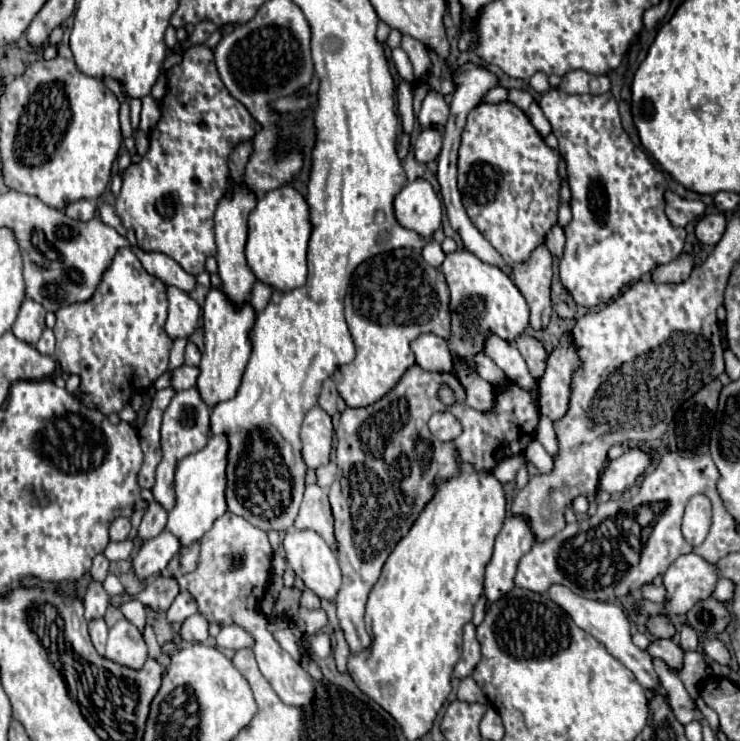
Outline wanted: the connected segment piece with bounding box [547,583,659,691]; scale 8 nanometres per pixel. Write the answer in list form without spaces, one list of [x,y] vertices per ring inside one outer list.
[[[553,583],[553,587],[547,589],[547,597],[553,599],[559,607],[563,607],[563,609],[571,615],[571,619],[575,621],[575,625],[579,625],[583,631],[591,633],[597,641],[601,641],[601,643],[607,647],[607,651],[609,651],[613,657],[617,657],[627,669],[631,669],[631,671],[635,673],[637,681],[639,681],[643,687],[647,687],[647,689],[651,689],[651,691],[657,691],[657,689],[659,689],[659,677],[657,677],[655,671],[653,671],[651,657],[649,657],[645,651],[637,649],[637,647],[633,645],[633,641],[631,641],[629,619],[625,617],[623,607],[619,607],[619,605],[615,605],[615,603],[593,601],[593,599],[585,599],[585,597],[581,597],[581,595],[573,595],[573,591],[569,591],[569,587],[561,587],[559,583]]]

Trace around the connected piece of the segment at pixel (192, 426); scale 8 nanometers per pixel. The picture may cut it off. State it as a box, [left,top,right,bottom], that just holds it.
[153,389,211,509]

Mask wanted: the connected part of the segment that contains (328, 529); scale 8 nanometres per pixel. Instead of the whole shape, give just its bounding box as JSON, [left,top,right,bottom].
[295,485,335,549]

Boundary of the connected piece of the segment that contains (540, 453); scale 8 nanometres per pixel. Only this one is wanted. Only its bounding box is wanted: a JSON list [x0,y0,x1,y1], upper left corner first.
[525,439,553,473]

